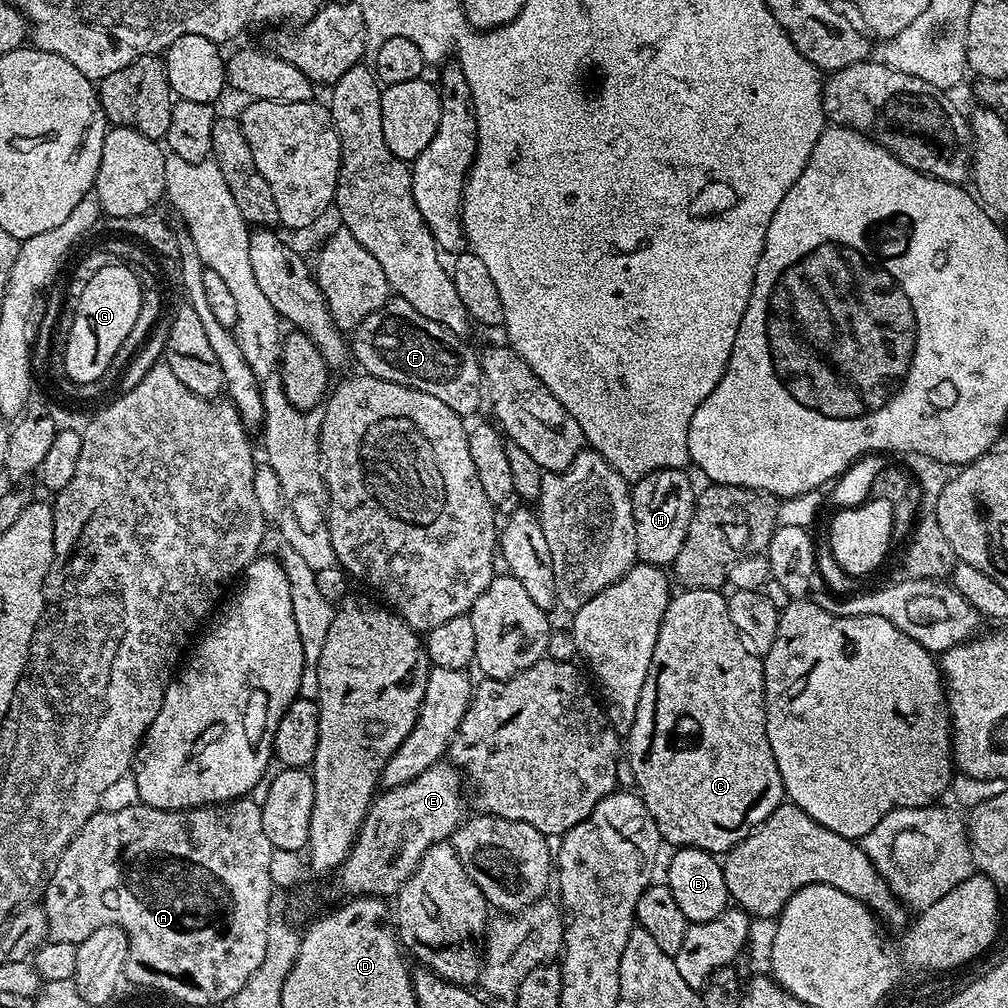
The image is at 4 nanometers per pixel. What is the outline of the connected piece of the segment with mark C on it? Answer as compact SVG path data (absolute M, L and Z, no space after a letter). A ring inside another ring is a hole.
M684 588L671 597L665 616L658 630L657 642L654 643L653 660L641 697L638 698L637 713L634 714L633 729L626 737L626 764L632 767L632 776L636 779L635 787L644 799L646 810L654 818L660 831L661 841L672 843L676 848L701 848L713 854L727 854L735 844L740 844L752 835L760 825L774 814L774 810L785 803L786 793L778 762L774 762L774 750L770 750L770 738L766 734L766 710L764 709L764 661L761 657L750 654L742 646L734 622L730 622L728 596L714 588Z

